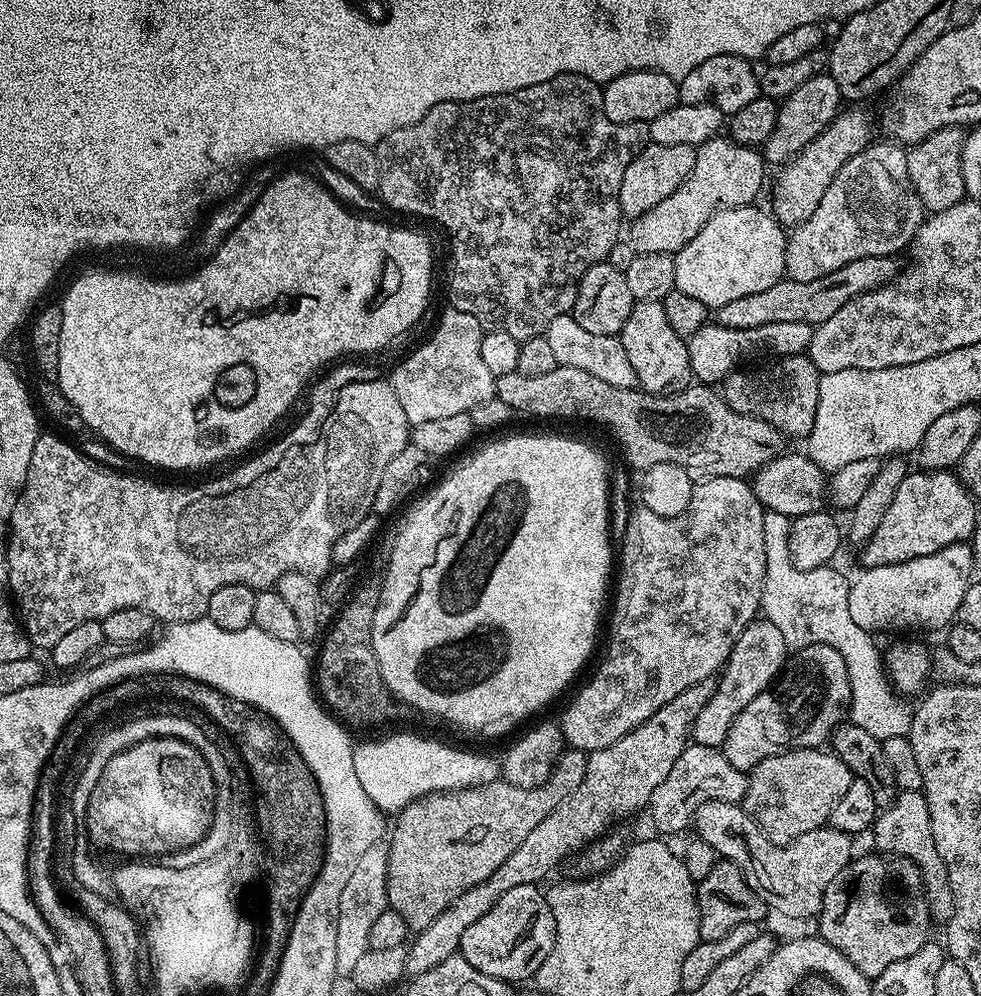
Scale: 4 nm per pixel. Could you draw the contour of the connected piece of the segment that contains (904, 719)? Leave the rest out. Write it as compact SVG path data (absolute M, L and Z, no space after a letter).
M765 511L762 522L762 538L766 542L766 574L764 575L764 593L760 599L763 619L774 622L778 630L782 630L782 638L786 638L789 649L799 650L815 644L829 644L842 654L842 658L848 667L848 677L852 687L852 706L850 709L851 723L862 726L866 734L874 734L874 738L883 742L886 738L898 738L907 736L912 725L913 709L907 708L898 699L894 691L888 673L884 670L884 658L882 648L875 644L873 633L862 629L853 621L850 614L848 590L849 578L843 576L836 566L825 566L814 570L802 570L797 568L792 561L788 539L792 536L792 520L786 514Z

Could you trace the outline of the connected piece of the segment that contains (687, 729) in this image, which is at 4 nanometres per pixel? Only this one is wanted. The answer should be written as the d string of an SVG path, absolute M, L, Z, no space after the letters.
M714 678L704 679L689 690L678 694L677 698L662 706L657 714L651 716L642 726L636 727L630 734L624 735L611 746L603 747L587 755L586 774L582 774L582 782L568 795L530 834L526 834L522 846L486 878L486 882L478 882L478 886L470 886L466 894L462 894L430 926L419 929L411 937L407 945L405 973L409 977L426 974L438 962L446 962L446 958L457 955L460 950L460 939L466 934L469 926L474 926L482 914L488 913L502 898L502 894L514 890L514 886L527 884L539 885L571 852L584 848L592 839L599 839L602 833L616 818L628 816L638 810L643 811L652 797L652 792L670 774L679 754L687 747L693 722L698 718L703 706L713 696L716 689Z

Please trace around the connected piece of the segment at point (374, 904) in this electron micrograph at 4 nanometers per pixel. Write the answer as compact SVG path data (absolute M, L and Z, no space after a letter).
M371 844L360 855L351 877L338 898L338 946L336 947L336 971L341 977L351 977L355 964L369 950L370 929L380 914L389 911L388 903L388 845Z

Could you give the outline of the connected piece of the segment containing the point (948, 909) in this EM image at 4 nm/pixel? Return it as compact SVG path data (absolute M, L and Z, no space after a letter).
M923 791L900 792L890 807L877 815L874 825L876 844L881 853L889 856L905 856L918 866L924 875L924 894L928 902L928 911L933 921L947 922L954 914L954 890L950 886L950 878L946 874L946 862L942 862L942 854L938 854L938 846L934 846L934 834L930 824L930 806L926 802Z

